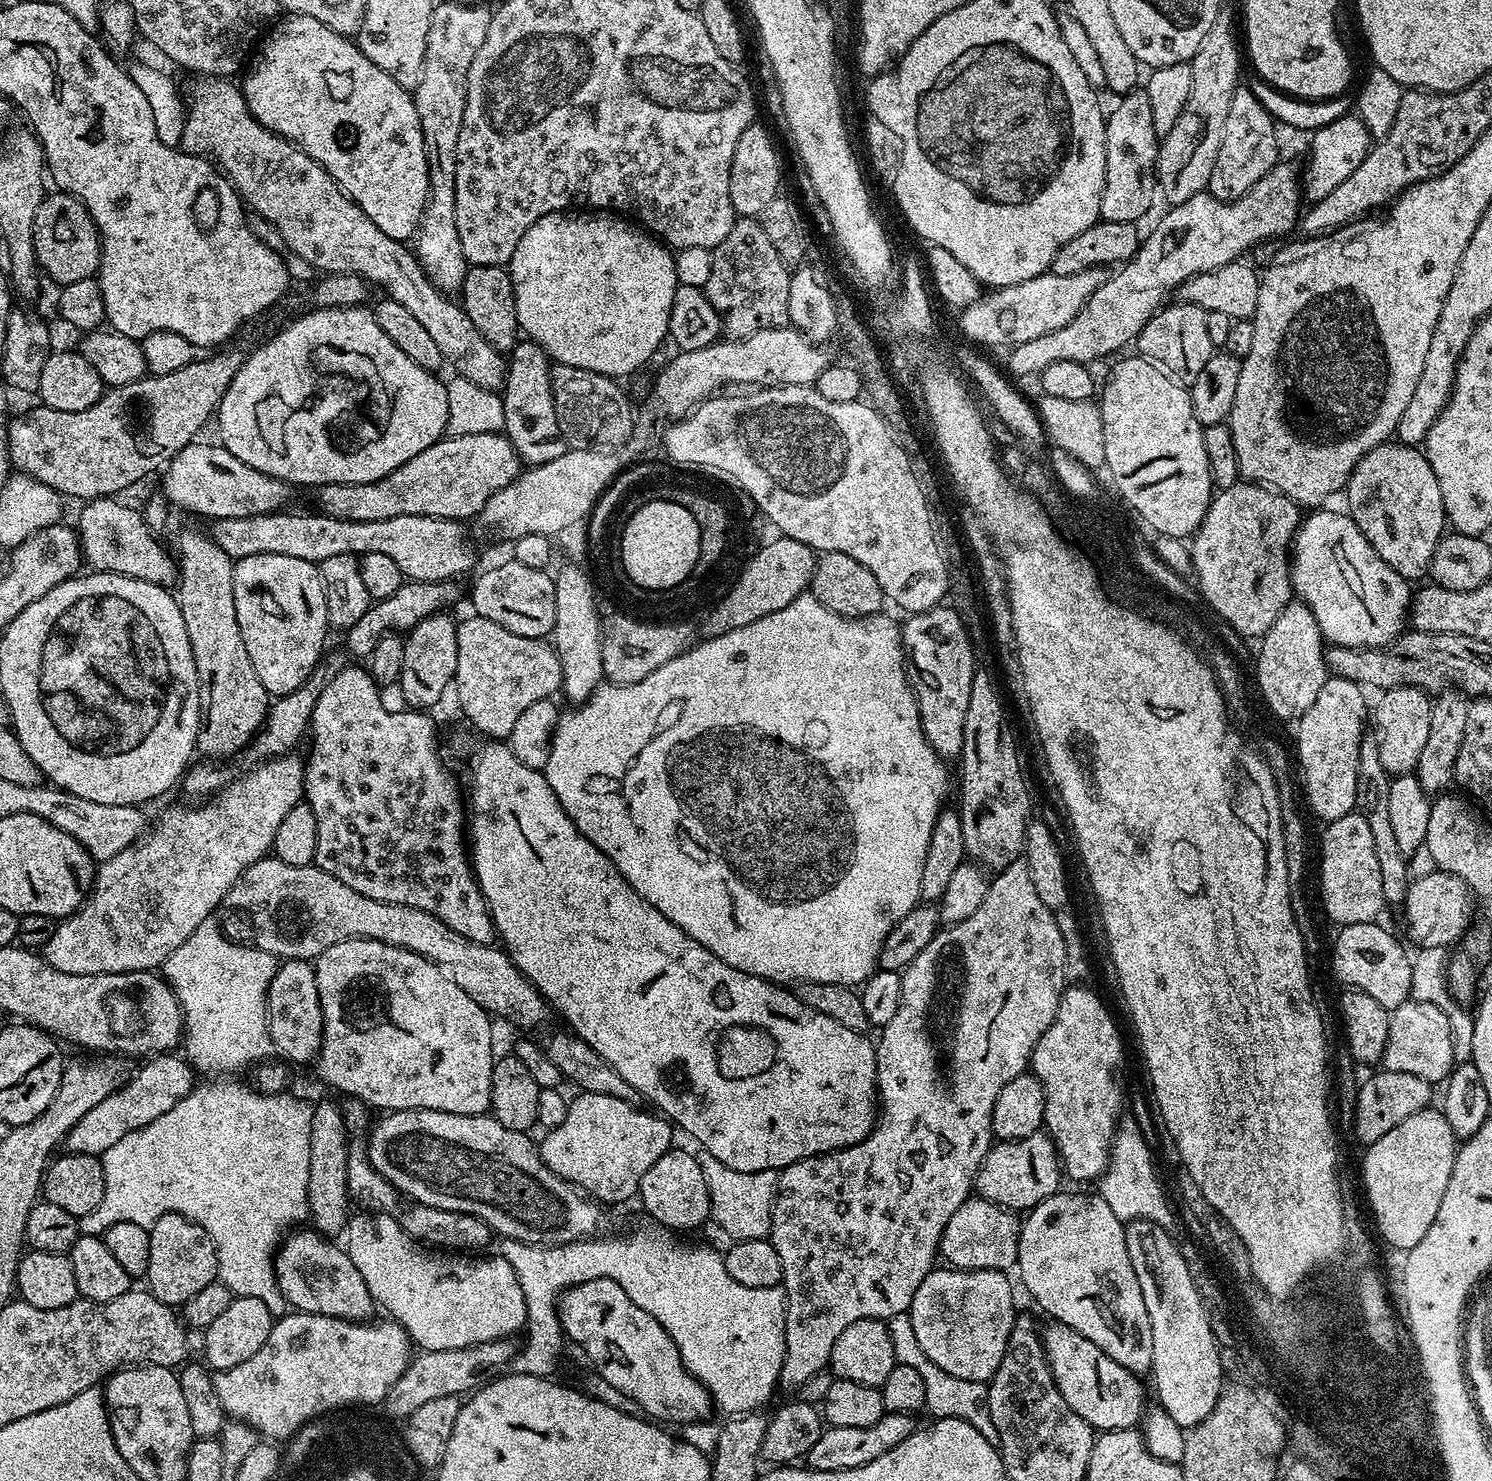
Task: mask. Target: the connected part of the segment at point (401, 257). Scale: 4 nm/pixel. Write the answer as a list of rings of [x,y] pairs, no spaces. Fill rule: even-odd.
[[[196,78],[193,80],[192,89],[189,90],[188,96],[186,95],[185,126],[179,147],[183,149],[183,151],[189,152],[192,156],[210,154],[211,159],[218,165],[219,171],[232,181],[232,187],[236,189],[236,192],[240,196],[240,199],[244,201],[245,205],[247,205],[251,211],[253,208],[258,215],[264,216],[265,222],[284,239],[285,246],[293,248],[291,251],[298,258],[310,262],[310,266],[313,270],[320,274],[352,272],[355,276],[363,276],[369,285],[375,286],[375,284],[377,284],[378,287],[385,288],[385,290],[388,291],[385,292],[387,299],[393,300],[394,302],[402,302],[402,306],[406,306],[406,310],[410,310],[410,314],[414,314],[414,319],[434,337],[434,343],[438,345],[438,350],[442,350],[445,361],[447,361],[449,365],[453,364],[453,366],[456,367],[456,369],[454,369],[455,375],[469,379],[470,382],[474,382],[476,386],[480,386],[484,390],[499,393],[501,389],[503,389],[504,379],[508,377],[508,360],[505,359],[501,353],[496,352],[494,346],[490,346],[490,342],[486,342],[486,338],[482,338],[482,334],[478,334],[478,330],[474,330],[474,322],[470,322],[470,318],[464,313],[463,307],[461,307],[457,301],[456,304],[452,301],[455,299],[453,299],[451,295],[441,292],[440,289],[428,281],[426,274],[422,270],[422,266],[416,260],[415,251],[413,251],[405,241],[390,238],[390,234],[378,230],[378,226],[374,226],[374,222],[370,222],[370,218],[366,218],[362,206],[358,206],[353,202],[352,197],[347,196],[341,188],[336,185],[332,175],[330,175],[321,164],[314,162],[314,158],[307,156],[297,144],[292,143],[292,141],[286,138],[282,138],[276,132],[271,132],[266,126],[262,126],[262,122],[258,122],[254,119],[246,106],[244,93],[239,83],[231,84],[233,81],[228,78]]]

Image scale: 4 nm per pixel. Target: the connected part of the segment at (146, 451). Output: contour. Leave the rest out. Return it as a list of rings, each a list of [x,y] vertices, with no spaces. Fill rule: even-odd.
[[[229,348],[205,355],[208,356],[205,360],[194,359],[182,366],[182,370],[173,370],[170,374],[148,374],[144,379],[121,388],[108,388],[98,402],[94,402],[94,406],[86,406],[86,410],[54,410],[35,406],[21,416],[13,415],[8,422],[8,459],[11,467],[17,473],[32,476],[40,484],[50,486],[61,497],[77,496],[80,502],[97,500],[100,496],[115,497],[120,494],[116,492],[126,491],[143,476],[156,471],[159,473],[169,460],[173,460],[184,447],[199,437],[196,435],[203,430],[207,420],[213,419],[230,382],[244,365],[246,352],[240,348]]]

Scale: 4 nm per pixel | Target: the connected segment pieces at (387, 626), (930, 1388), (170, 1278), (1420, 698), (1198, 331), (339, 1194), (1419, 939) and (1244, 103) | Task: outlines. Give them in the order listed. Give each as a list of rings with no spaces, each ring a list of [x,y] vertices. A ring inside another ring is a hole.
[[[408,580],[401,588],[394,590],[390,598],[369,603],[366,614],[354,622],[346,630],[348,636],[348,648],[356,656],[367,658],[372,655],[374,646],[385,634],[404,634],[427,616],[433,616],[435,612],[443,612],[451,609],[451,604],[456,604],[460,600],[460,588],[456,580],[435,580],[426,582],[425,580]]]
[[[905,1314],[899,1317],[900,1332],[898,1328],[898,1360],[899,1363],[918,1370],[922,1382],[926,1382],[926,1394],[928,1402],[927,1411],[932,1411],[933,1417],[945,1420],[946,1418],[958,1418],[962,1422],[970,1422],[986,1442],[999,1445],[998,1430],[994,1430],[994,1418],[990,1418],[990,1406],[988,1405],[988,1385],[982,1380],[967,1380],[966,1378],[954,1378],[954,1374],[946,1374],[942,1366],[930,1362],[926,1358],[926,1350],[918,1346],[918,1337],[914,1334],[914,1322],[911,1315]]]
[[[167,1212],[148,1229],[148,1237],[150,1238],[150,1266],[146,1277],[148,1283],[146,1288],[154,1298],[158,1298],[158,1302],[183,1306],[187,1300],[194,1298],[194,1294],[198,1294],[198,1290],[217,1283],[216,1247],[210,1234],[202,1230],[202,1226],[187,1220],[177,1212]]]
[[[1409,684],[1401,688],[1390,688],[1379,693],[1380,701],[1374,704],[1370,712],[1371,723],[1376,723],[1374,735],[1378,742],[1378,758],[1382,758],[1382,766],[1388,771],[1389,777],[1395,778],[1416,771],[1416,763],[1422,754],[1422,746],[1426,746],[1426,738],[1430,734],[1430,710],[1432,700],[1429,693],[1420,688],[1412,688]]]
[[[1175,303],[1161,307],[1160,311],[1154,313],[1146,322],[1146,326],[1142,326],[1134,341],[1134,348],[1145,360],[1152,361],[1157,368],[1163,368],[1173,380],[1191,386],[1194,378],[1202,374],[1202,366],[1206,366],[1206,362],[1210,362],[1214,355],[1210,333],[1206,330],[1208,313],[1197,304]]]
[[[315,1101],[310,1118],[310,1166],[308,1167],[308,1199],[306,1207],[316,1215],[315,1231],[328,1238],[345,1231],[350,1215],[348,1190],[348,1142],[350,1133],[339,1103]]]
[[[1435,870],[1425,876],[1415,877],[1408,885],[1402,905],[1409,938],[1420,948],[1447,949],[1448,944],[1455,940],[1457,943],[1473,923],[1472,902],[1474,903],[1472,892],[1454,874]]]
[[[1237,87],[1234,98],[1230,98],[1230,110],[1226,114],[1226,126],[1222,130],[1222,142],[1218,146],[1218,158],[1214,162],[1214,170],[1210,174],[1210,182],[1207,186],[1207,192],[1219,200],[1237,200],[1258,182],[1271,168],[1281,159],[1280,144],[1276,141],[1277,121],[1258,102],[1258,98],[1253,94],[1251,87]]]

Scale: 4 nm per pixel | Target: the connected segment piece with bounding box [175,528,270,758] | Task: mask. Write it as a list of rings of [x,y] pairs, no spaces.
[[[188,528],[180,536],[178,589],[175,593],[186,622],[190,650],[194,654],[200,683],[200,725],[196,752],[204,758],[232,756],[251,745],[264,719],[270,697],[254,674],[254,662],[246,654],[246,642],[238,630],[238,610],[234,610],[234,561],[213,542],[207,531]]]

